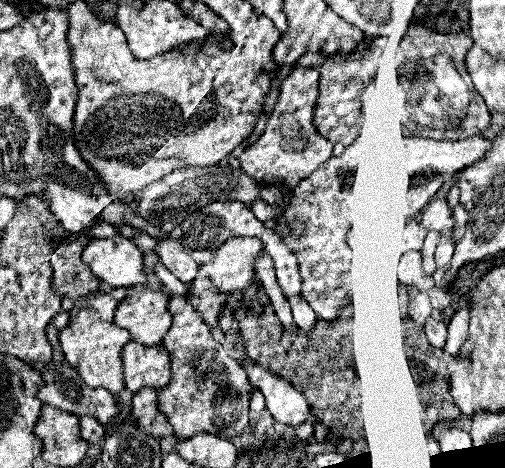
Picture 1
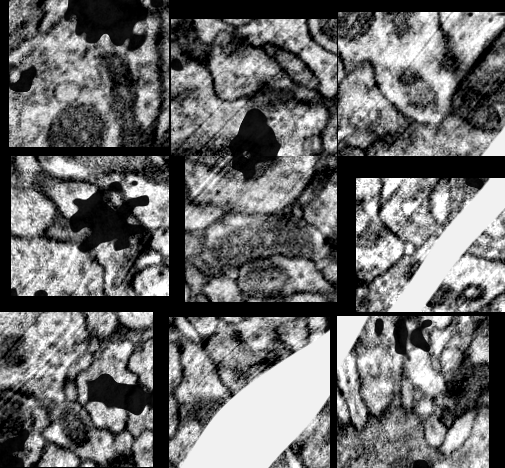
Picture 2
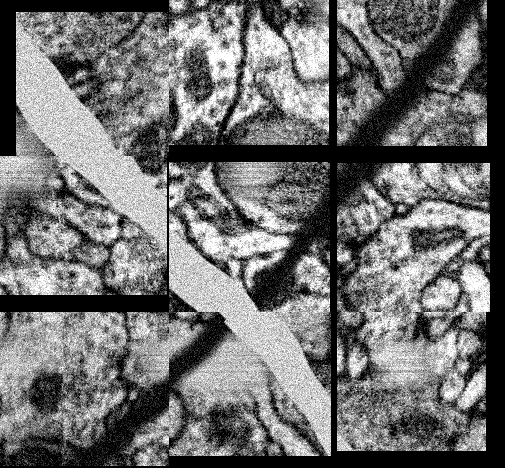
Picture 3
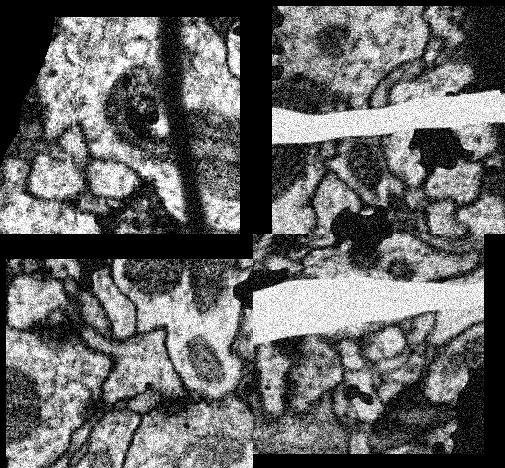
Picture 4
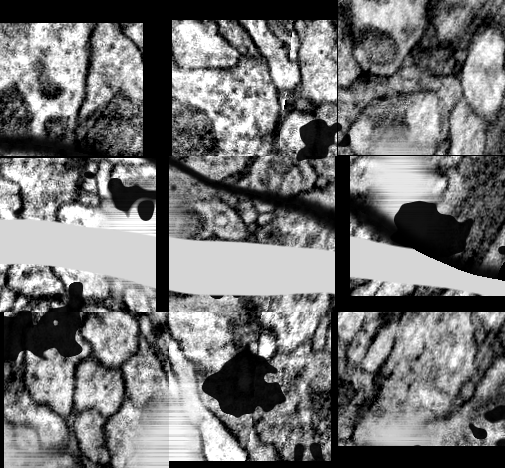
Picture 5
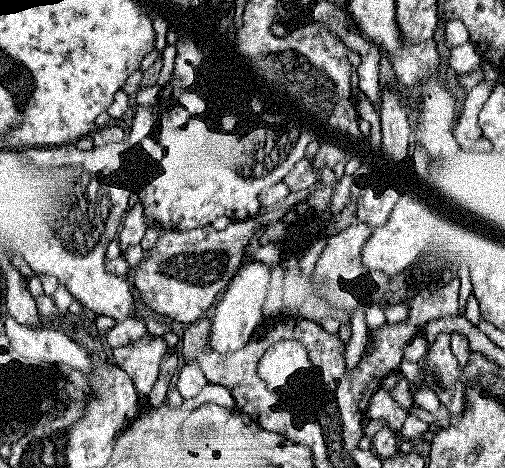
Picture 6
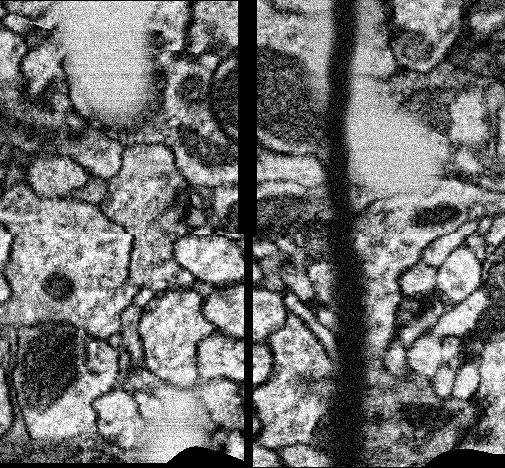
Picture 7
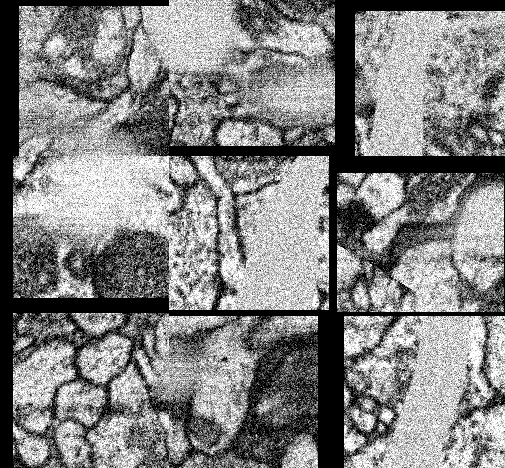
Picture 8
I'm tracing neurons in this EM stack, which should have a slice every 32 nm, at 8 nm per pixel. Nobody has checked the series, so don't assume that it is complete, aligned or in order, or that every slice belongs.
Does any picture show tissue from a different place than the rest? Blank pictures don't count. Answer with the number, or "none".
6

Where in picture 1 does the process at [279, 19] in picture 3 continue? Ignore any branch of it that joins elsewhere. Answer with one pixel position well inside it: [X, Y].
[106, 11]

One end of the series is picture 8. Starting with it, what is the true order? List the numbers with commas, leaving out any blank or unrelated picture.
8, 7, 5, 3, 1, 2, 4

